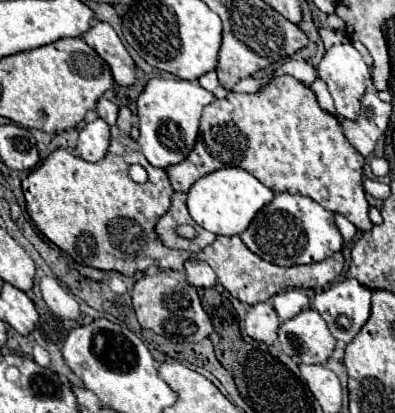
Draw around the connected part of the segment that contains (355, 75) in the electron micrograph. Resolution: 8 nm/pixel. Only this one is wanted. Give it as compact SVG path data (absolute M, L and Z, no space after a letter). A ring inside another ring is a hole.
M350 42L328 48L318 66L318 74L328 84L336 114L354 120L366 92L366 80L370 80L370 68L360 52Z

